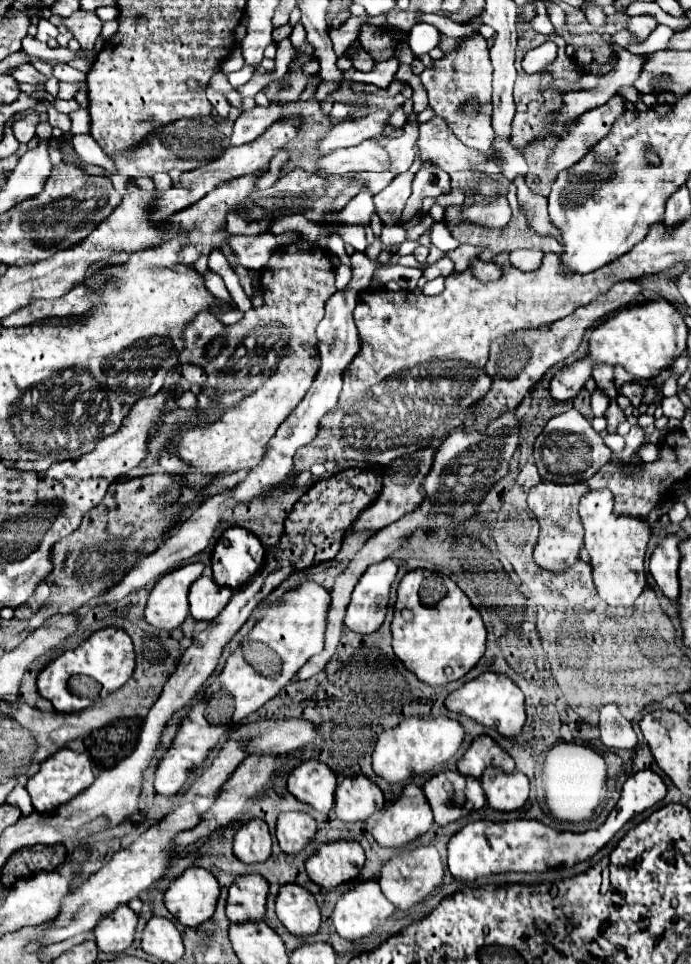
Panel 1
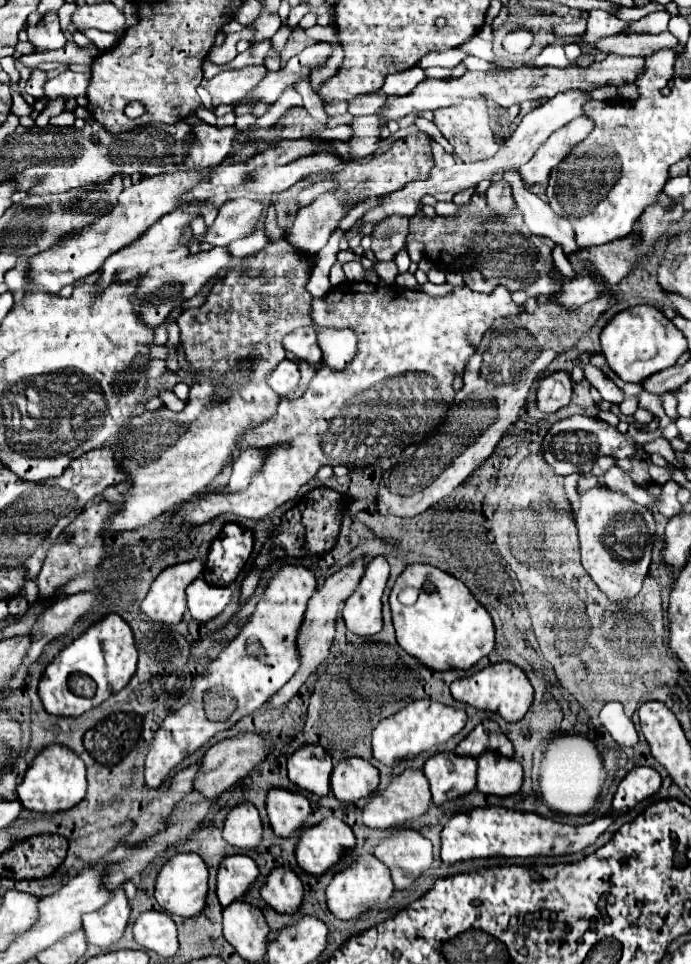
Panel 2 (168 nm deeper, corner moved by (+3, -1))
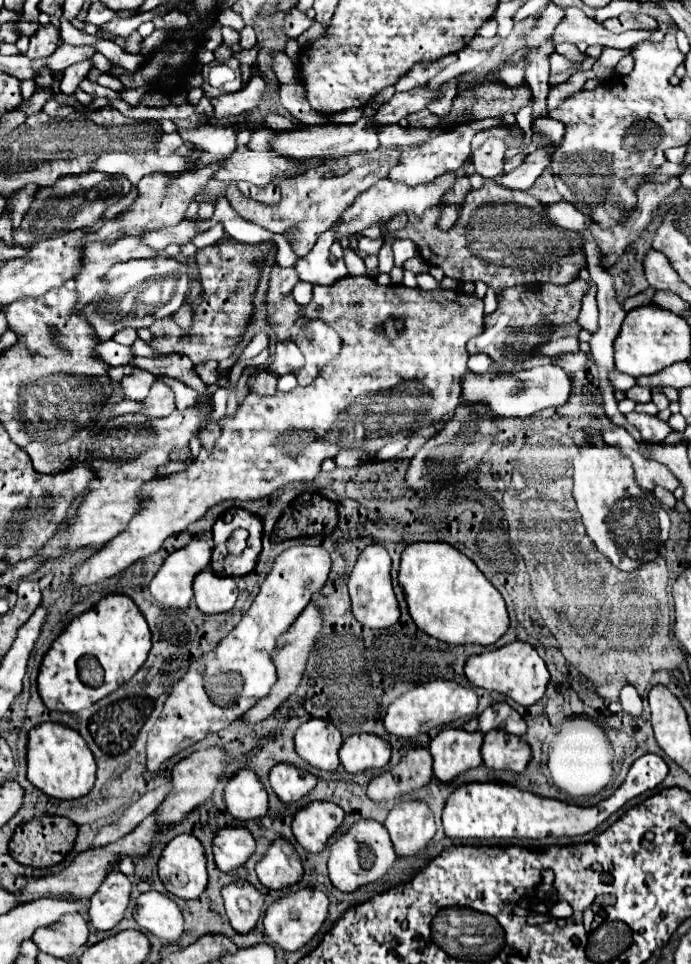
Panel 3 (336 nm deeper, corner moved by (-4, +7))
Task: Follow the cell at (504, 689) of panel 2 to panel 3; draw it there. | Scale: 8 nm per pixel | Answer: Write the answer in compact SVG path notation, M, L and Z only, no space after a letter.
M509 642L493 652L471 656L465 664L465 674L473 686L511 696L521 706L531 706L537 700L541 700L541 696L545 694L545 688L549 684L549 670L547 670L543 658L527 642Z

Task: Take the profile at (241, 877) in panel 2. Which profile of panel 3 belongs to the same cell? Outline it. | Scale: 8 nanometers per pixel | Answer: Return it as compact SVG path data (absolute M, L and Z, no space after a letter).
M221 826L213 838L215 864L223 872L231 872L247 862L255 850L251 832L243 826Z

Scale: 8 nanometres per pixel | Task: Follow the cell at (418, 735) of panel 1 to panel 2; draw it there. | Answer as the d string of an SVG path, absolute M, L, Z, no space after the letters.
M428 700L412 702L398 714L382 720L376 726L376 730L372 732L372 756L386 766L394 766L400 760L412 760L424 750L436 750L444 746L452 736L456 736L464 728L464 724L466 724L464 710L448 708L444 704Z

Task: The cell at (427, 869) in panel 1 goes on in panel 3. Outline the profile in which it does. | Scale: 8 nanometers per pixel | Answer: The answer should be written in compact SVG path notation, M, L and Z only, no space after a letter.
M407 800L393 806L385 820L397 856L415 856L435 836L431 808L421 800Z

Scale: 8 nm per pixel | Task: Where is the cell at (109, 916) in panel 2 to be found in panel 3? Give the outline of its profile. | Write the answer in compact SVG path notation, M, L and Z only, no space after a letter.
M119 870L109 872L101 888L91 896L91 906L89 906L91 924L97 930L115 928L123 920L125 908L129 904L129 892L131 892L131 880Z

